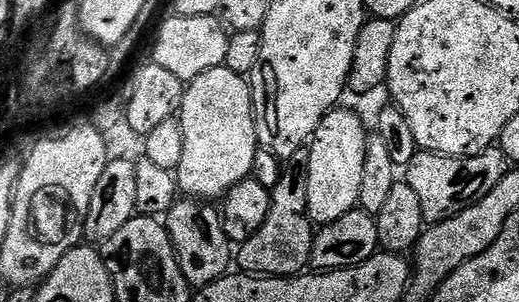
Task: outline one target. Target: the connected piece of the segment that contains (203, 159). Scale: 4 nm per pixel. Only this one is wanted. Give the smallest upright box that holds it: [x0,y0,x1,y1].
[177,65,261,201]

